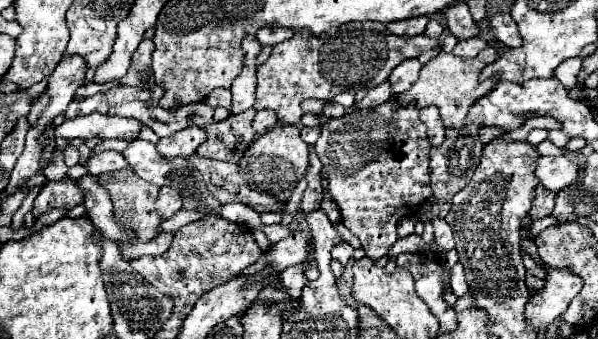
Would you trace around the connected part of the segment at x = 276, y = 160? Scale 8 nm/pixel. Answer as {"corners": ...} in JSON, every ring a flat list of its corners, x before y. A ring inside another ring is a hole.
{"corners":[[276,125,268,133,258,135,252,145,242,153,238,163,222,163,222,161,199,157,190,157,192,165,206,179,208,189,220,203,244,201,250,191,266,193,274,197,278,203,286,203,290,199,296,183,304,177,308,167,308,145,300,139,298,125]]}

